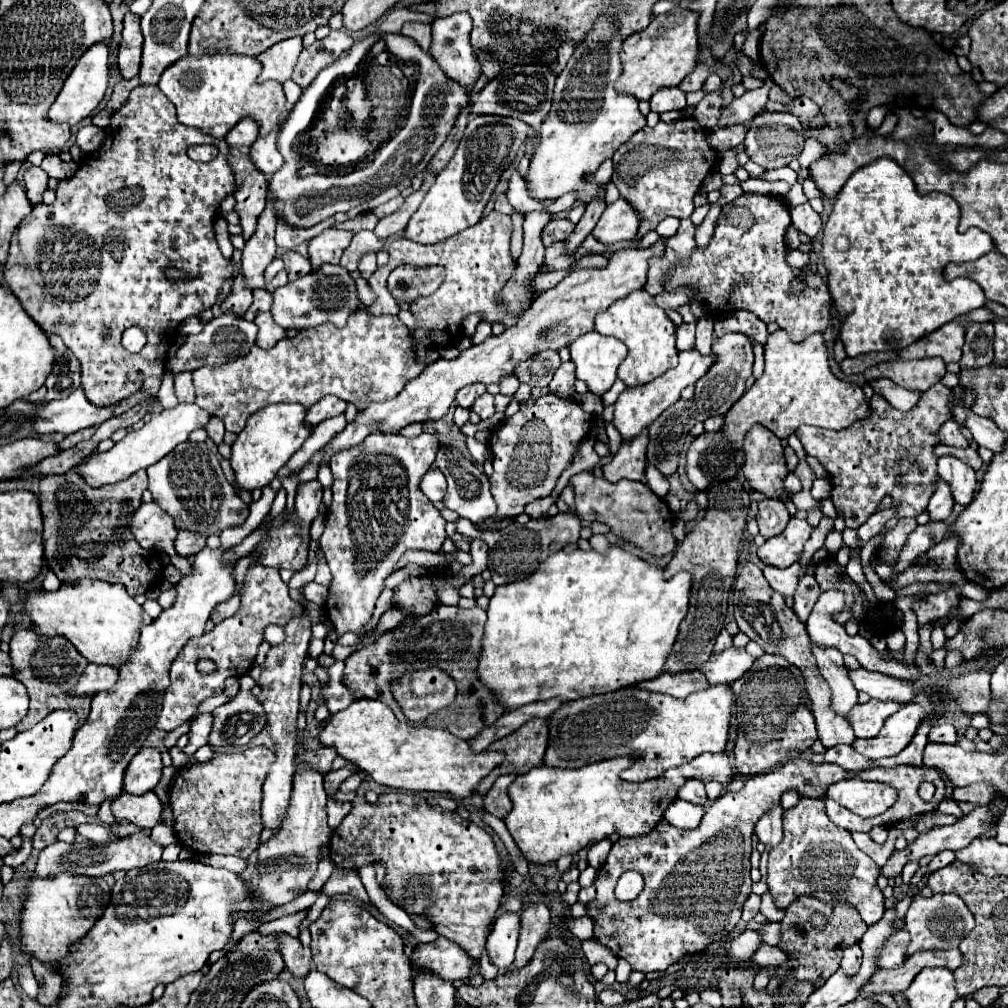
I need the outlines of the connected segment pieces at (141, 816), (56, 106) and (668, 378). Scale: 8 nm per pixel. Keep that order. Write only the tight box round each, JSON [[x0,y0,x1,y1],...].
[[111,792,161,828],[49,42,109,124],[613,350,717,440]]

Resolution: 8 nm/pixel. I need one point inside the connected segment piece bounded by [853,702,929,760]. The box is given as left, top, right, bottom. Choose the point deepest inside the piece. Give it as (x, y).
(899, 729)

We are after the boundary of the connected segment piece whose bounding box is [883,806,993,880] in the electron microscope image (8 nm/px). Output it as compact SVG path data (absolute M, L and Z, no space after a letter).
M981 806L981 808L975 808L971 814L963 816L961 822L955 822L955 824L951 824L951 826L935 826L935 828L919 834L919 838L917 838L915 842L911 842L905 850L895 850L895 852L891 854L891 858L889 858L887 864L883 866L883 876L893 880L897 874L901 874L903 866L905 866L907 862L911 862L911 860L921 860L923 856L929 856L929 854L935 856L935 854L939 854L941 850L959 850L961 846L967 846L973 838L979 838L979 836L983 836L983 834L989 832L991 818L993 818L993 810L991 810L989 806Z

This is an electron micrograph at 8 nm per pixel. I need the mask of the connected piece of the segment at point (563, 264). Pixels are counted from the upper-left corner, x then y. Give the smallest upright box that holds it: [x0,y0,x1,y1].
[545,242,575,270]

